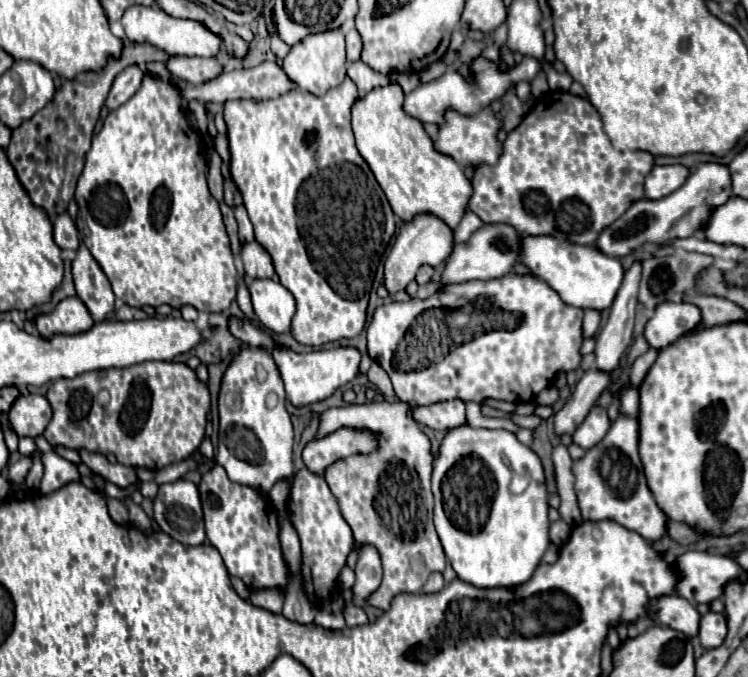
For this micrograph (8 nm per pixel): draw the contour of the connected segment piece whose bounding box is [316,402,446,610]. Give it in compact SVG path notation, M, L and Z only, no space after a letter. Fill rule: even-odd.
M390 402L330 408L320 414L316 438L324 438L340 428L368 430L374 432L378 440L378 448L374 452L352 454L330 464L324 470L324 480L328 482L344 520L354 532L354 548L348 555L346 565L352 569L356 566L363 544L370 544L378 550L384 580L380 590L370 596L370 604L380 610L388 610L396 594L418 594L426 584L428 572L442 572L446 566L444 550L432 524L434 496L430 490L430 474L434 456L430 440L402 404Z

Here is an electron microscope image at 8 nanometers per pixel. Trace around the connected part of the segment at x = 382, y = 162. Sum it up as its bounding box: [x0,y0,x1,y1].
[352,84,472,230]

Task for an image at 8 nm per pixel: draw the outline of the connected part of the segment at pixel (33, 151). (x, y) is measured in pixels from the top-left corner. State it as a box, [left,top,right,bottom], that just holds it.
[6,44,170,220]

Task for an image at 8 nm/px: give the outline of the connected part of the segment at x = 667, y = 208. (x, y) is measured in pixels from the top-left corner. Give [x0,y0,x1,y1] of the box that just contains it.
[594,162,732,258]

